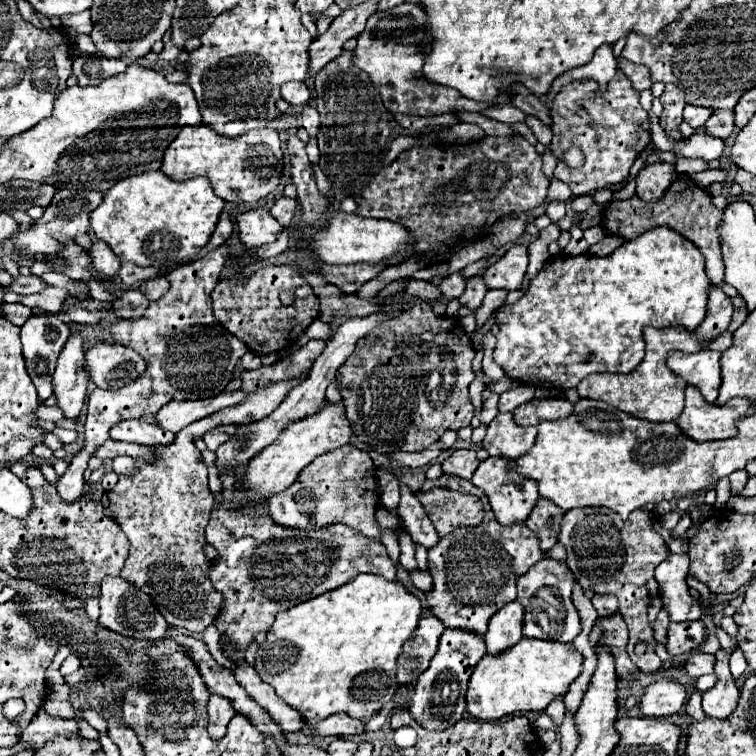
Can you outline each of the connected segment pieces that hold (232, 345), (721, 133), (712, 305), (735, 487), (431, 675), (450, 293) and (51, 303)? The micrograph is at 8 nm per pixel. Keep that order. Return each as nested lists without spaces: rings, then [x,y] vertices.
[[[224,242],[200,262],[190,266],[178,266],[168,274],[170,290],[164,298],[150,302],[146,314],[138,320],[116,320],[112,324],[112,338],[118,344],[134,348],[146,362],[146,372],[128,384],[126,388],[102,390],[96,388],[88,396],[88,414],[84,424],[86,444],[70,460],[70,468],[58,478],[58,494],[66,500],[76,500],[84,494],[84,470],[92,456],[92,450],[108,440],[108,430],[126,418],[142,418],[158,412],[166,402],[172,400],[200,400],[212,398],[226,388],[232,380],[236,362],[248,352],[244,342],[232,336],[220,326],[212,314],[210,292],[214,290],[220,274],[230,258],[230,246]]]
[[[714,110],[712,118],[706,122],[706,132],[718,138],[730,138],[734,132],[734,112],[732,110]]]
[[[712,284],[708,290],[708,314],[702,320],[702,324],[696,328],[696,336],[700,340],[712,340],[720,332],[724,332],[732,320],[734,306],[732,298],[726,296],[722,286]]]
[[[736,470],[730,474],[730,494],[732,496],[740,496],[744,486],[746,486],[746,480],[748,480],[748,472],[746,470]]]
[[[446,628],[440,636],[440,646],[426,672],[418,676],[414,696],[408,704],[412,716],[420,726],[428,730],[444,730],[456,724],[466,710],[466,684],[468,678],[478,664],[478,660],[486,654],[484,638],[480,634],[472,634],[470,630],[452,630]]]
[[[454,272],[454,274],[446,276],[446,278],[442,278],[438,288],[440,288],[444,300],[458,298],[464,292],[464,288],[466,288],[466,278],[462,276],[462,272]]]
[[[46,288],[42,294],[20,295],[14,292],[4,294],[4,302],[20,302],[30,308],[40,308],[42,312],[60,312],[68,292],[64,288]]]

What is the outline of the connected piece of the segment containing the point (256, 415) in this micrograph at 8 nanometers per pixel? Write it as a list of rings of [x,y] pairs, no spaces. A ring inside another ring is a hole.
[[[296,380],[268,386],[266,390],[248,394],[248,398],[242,404],[224,408],[198,422],[192,422],[190,426],[186,426],[184,430],[180,430],[176,434],[176,440],[172,444],[150,446],[152,454],[160,454],[160,462],[140,462],[140,458],[134,460],[138,470],[134,474],[120,476],[118,484],[108,492],[110,514],[120,524],[122,532],[130,540],[130,554],[128,554],[126,564],[120,574],[124,578],[128,578],[130,582],[134,582],[138,588],[142,588],[152,598],[152,602],[158,606],[160,614],[168,620],[168,624],[182,626],[190,632],[202,632],[206,626],[210,626],[214,622],[214,618],[220,612],[220,604],[222,604],[222,596],[212,588],[212,582],[208,580],[208,574],[206,574],[210,560],[202,552],[202,546],[206,542],[204,528],[210,518],[214,496],[208,488],[208,470],[206,470],[200,450],[194,444],[194,438],[204,436],[208,430],[212,430],[220,424],[250,424],[250,422],[258,422],[260,418],[266,418],[272,410],[276,410],[276,406],[286,398],[286,394],[294,386],[296,386]]]

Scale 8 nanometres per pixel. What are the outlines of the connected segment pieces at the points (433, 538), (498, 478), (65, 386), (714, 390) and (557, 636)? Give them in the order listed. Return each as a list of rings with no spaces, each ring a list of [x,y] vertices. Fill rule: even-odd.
[[[400,482],[400,518],[414,542],[426,548],[432,548],[438,542],[440,536],[436,534],[436,528],[432,526],[416,494],[404,482]]]
[[[496,456],[486,458],[484,462],[480,462],[470,482],[488,496],[490,506],[500,524],[514,524],[514,522],[526,520],[538,500],[536,482],[532,482],[530,478],[524,478],[522,474],[516,474],[516,462],[508,458],[496,458]]]
[[[72,332],[52,374],[56,404],[64,410],[66,418],[78,418],[90,384],[88,370],[84,370],[84,354],[84,336]]]
[[[700,350],[694,354],[684,352],[670,352],[668,366],[682,376],[688,384],[700,388],[706,402],[716,402],[718,390],[722,384],[720,376],[720,354],[714,350]]]
[[[542,556],[528,574],[522,574],[518,578],[518,602],[524,606],[524,636],[534,630],[536,634],[550,634],[558,642],[572,642],[580,630],[580,616],[572,604],[572,588],[576,580],[572,578],[572,572],[562,560],[554,560],[550,556]]]

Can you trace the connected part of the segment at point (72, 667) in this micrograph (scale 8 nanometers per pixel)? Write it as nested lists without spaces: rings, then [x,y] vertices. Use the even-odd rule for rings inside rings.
[[[72,654],[72,656],[68,656],[68,658],[64,660],[64,664],[62,664],[62,668],[60,668],[60,674],[62,674],[62,676],[68,676],[68,674],[76,672],[80,666],[82,666],[80,656],[78,656],[78,654]]]

